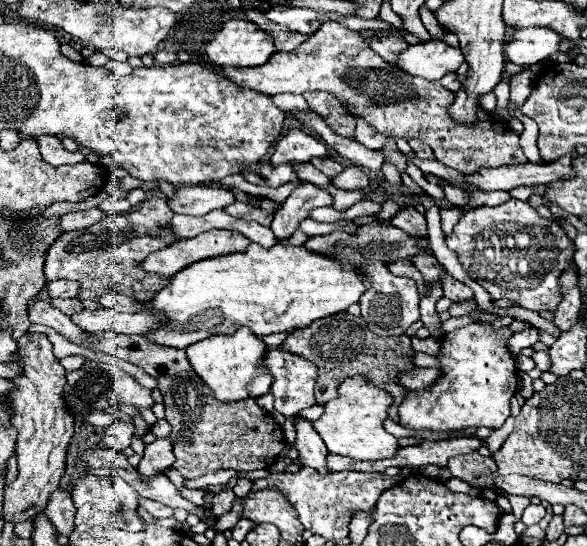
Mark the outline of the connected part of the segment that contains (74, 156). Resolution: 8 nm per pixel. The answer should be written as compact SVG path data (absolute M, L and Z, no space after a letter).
M39 136L37 138L41 156L51 164L51 166L61 166L61 164L77 164L85 160L83 152L67 152L61 146L61 140L57 136Z

